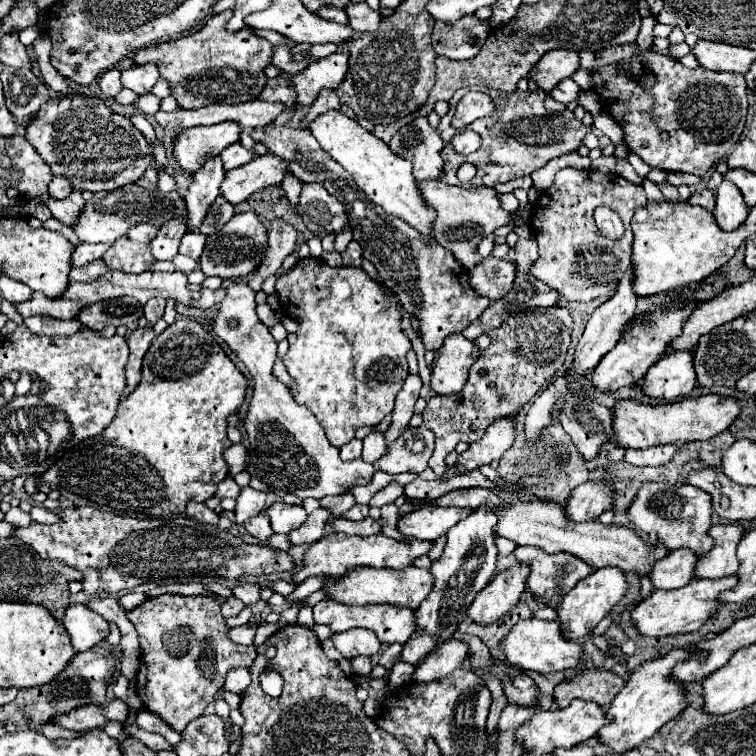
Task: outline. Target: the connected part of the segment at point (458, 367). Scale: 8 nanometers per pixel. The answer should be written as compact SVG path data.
M450 334L436 352L432 366L432 390L436 394L454 394L464 388L468 370L480 358L482 350L462 334Z

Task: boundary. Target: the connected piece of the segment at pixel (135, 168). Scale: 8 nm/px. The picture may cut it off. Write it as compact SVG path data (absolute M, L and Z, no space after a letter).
M56 96L26 128L26 140L52 166L52 174L76 180L76 190L116 190L140 180L154 160L154 148L132 122L114 114L96 96Z

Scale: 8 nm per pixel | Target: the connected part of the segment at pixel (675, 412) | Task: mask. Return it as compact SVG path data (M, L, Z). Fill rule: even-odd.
M700 396L700 398L684 398L680 402L668 404L644 404L638 400L616 400L612 410L614 424L610 442L620 448L636 448L644 450L658 444L680 444L680 442L698 442L710 440L724 432L734 418L740 414L740 406L734 398L728 396Z

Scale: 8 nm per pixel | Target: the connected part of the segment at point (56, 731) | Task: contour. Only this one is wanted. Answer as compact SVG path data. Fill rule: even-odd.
M50 724L50 726L42 728L40 732L46 738L50 738L50 740L56 740L56 738L78 738L80 736L78 732L74 732L74 730L62 730L62 726L56 726L56 724Z

